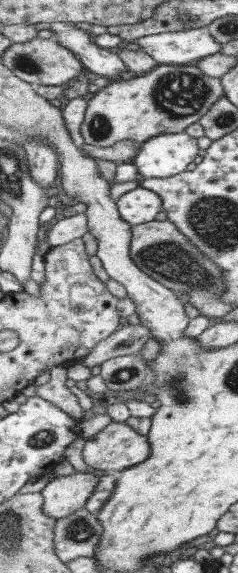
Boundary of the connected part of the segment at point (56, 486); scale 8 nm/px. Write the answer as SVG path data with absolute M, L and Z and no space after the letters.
M87 468L87 471L90 472L81 473L74 471L71 475L56 476L46 483L40 494L42 495L42 512L47 517L59 519L84 507L84 503L89 495L92 494L99 477L91 474L93 469Z

